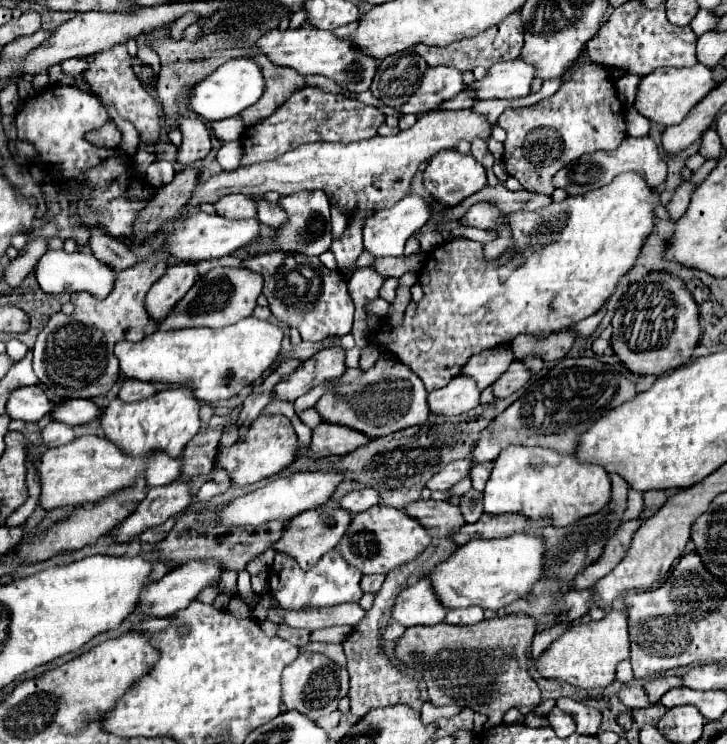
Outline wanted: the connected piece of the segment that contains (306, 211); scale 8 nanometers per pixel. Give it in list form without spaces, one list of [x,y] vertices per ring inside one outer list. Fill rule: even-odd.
[[[302,190],[280,198],[280,208],[286,212],[288,220],[276,228],[276,248],[286,254],[306,254],[320,256],[330,250],[332,244],[332,224],[330,224],[330,204],[322,190]]]

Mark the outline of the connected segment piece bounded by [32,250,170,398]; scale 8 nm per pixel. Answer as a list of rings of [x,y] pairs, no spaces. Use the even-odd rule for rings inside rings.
[[[166,250],[150,252],[146,262],[118,272],[118,284],[106,300],[94,300],[84,292],[78,294],[70,316],[62,312],[52,314],[44,330],[38,334],[32,350],[34,372],[40,384],[58,398],[96,398],[108,394],[120,376],[114,344],[120,340],[144,338],[144,328],[150,320],[144,308],[144,298],[150,286],[164,274],[168,258]]]

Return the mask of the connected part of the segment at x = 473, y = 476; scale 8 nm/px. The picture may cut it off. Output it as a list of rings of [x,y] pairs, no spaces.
[[[486,462],[486,464],[476,464],[472,470],[470,470],[470,480],[472,480],[472,488],[482,492],[484,490],[484,484],[492,472],[492,462]]]

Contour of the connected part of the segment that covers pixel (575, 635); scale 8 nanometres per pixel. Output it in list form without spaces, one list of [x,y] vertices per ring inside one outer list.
[[[608,612],[600,622],[588,622],[568,628],[560,638],[556,638],[534,662],[534,668],[544,678],[566,682],[578,688],[606,688],[616,678],[616,666],[630,658],[628,642],[628,620],[624,612]]]

